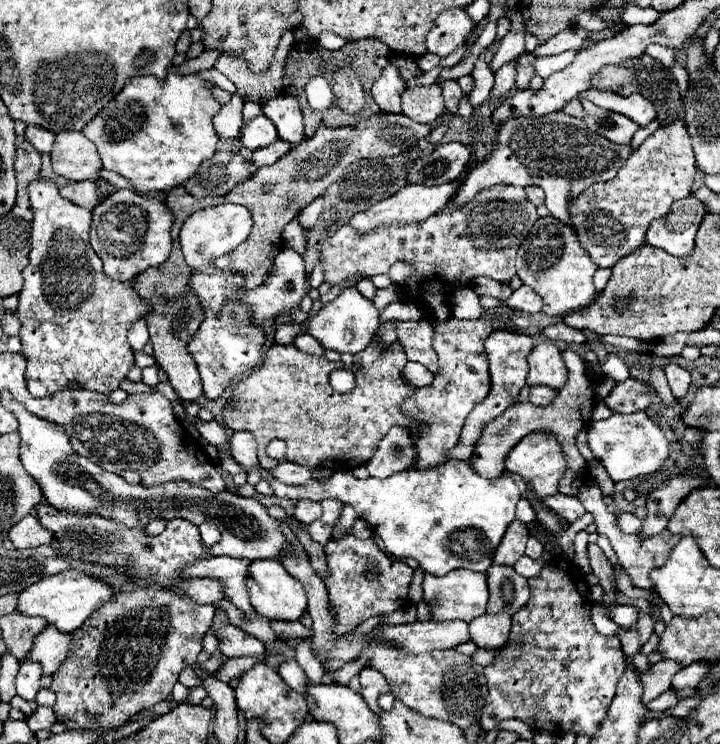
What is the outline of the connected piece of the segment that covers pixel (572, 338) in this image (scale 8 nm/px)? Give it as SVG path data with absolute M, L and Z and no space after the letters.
M562 322L544 328L542 334L544 334L548 340L552 340L552 342L568 342L568 344L584 344L584 342L586 342L586 336L584 336L582 330L570 328L570 326L562 324Z

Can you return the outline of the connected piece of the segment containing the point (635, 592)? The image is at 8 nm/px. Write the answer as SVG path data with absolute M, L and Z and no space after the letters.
M614 564L614 578L616 578L616 588L620 590L620 592L623 592L627 596L631 598L644 598L646 600L650 600L650 594L646 592L645 590L638 590L638 588L634 588L632 584L630 584L630 578L622 572L622 570L618 570L618 566Z

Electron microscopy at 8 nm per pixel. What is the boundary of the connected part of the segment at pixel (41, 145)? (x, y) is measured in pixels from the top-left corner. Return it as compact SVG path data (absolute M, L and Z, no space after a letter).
M28 124L26 126L26 140L34 144L34 148L40 152L40 154L46 154L52 150L52 144L54 144L54 132L52 130L46 130L46 128L40 128L36 124Z

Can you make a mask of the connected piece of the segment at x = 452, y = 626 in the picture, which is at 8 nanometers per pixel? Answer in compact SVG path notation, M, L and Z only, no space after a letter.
M434 620L398 624L398 626L382 624L382 636L414 654L432 652L432 650L448 650L470 640L468 624L462 620L452 620L446 624L438 624Z

